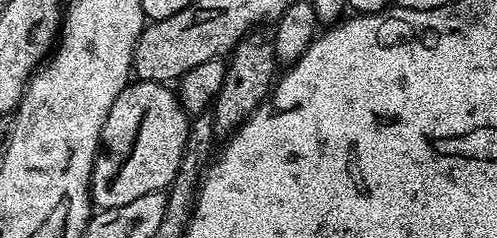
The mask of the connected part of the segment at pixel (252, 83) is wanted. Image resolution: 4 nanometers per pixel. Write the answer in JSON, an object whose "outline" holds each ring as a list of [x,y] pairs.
{"outline":[[[249,32],[237,43],[226,61],[224,82],[218,91],[211,111],[215,117],[215,132],[228,135],[240,128],[245,119],[263,102],[278,77],[278,62],[275,57],[273,38],[266,32]]]}

